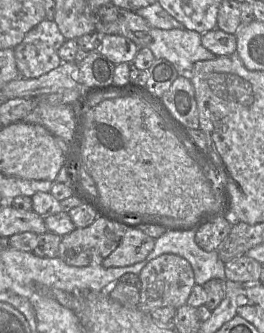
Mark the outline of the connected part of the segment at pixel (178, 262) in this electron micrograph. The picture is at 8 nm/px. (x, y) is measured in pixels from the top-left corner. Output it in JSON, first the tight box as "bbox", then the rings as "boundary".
{"bbox":[138,253,196,314],"boundary":[[[165,253],[149,263],[139,274],[141,288],[138,309],[145,314],[162,307],[185,305],[196,284],[193,269],[183,257]]]}

